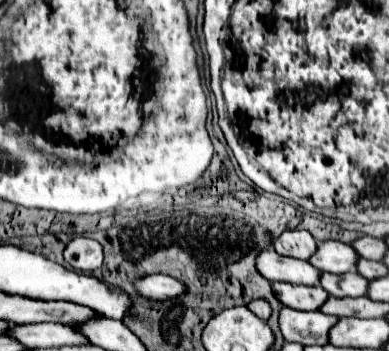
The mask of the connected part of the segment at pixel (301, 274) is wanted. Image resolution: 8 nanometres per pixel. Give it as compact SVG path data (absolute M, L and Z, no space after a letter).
M268 248L258 256L258 272L272 282L290 282L304 286L318 286L322 270L306 260L280 256L276 250Z

